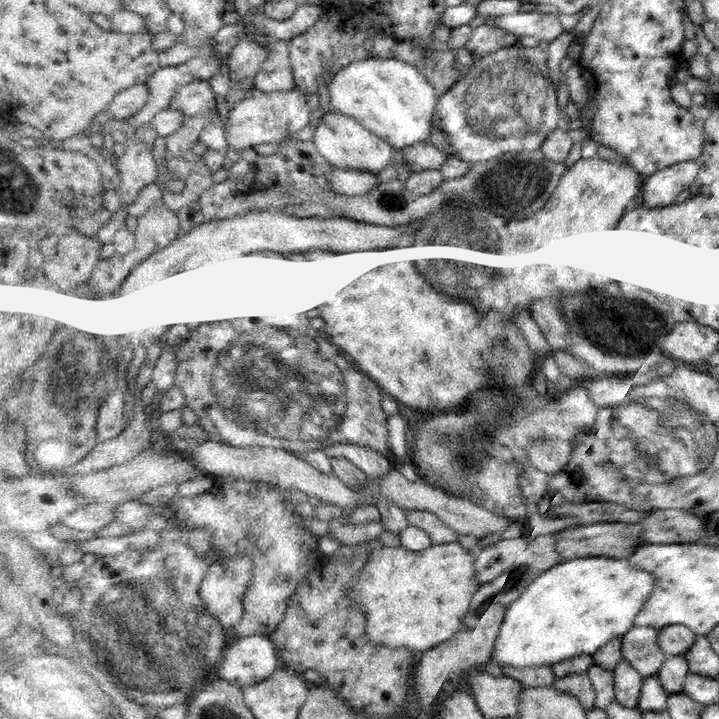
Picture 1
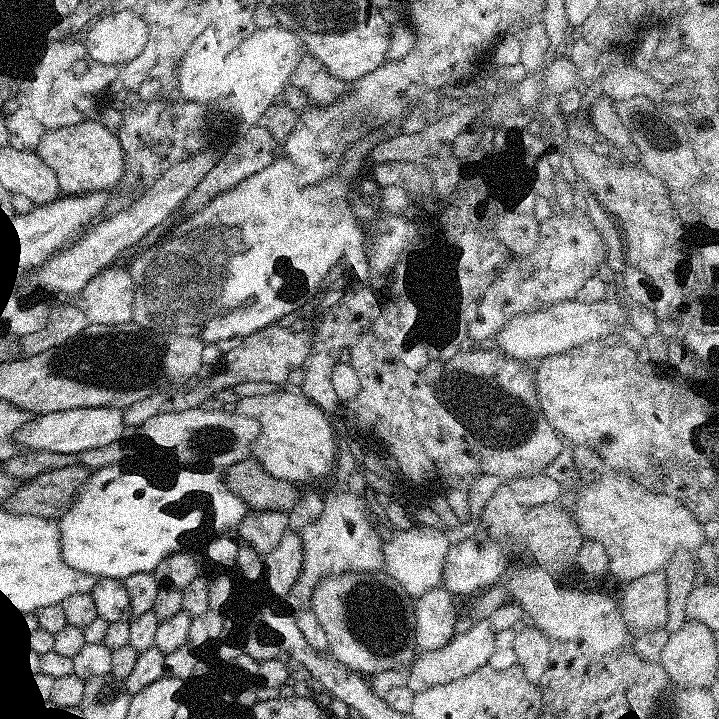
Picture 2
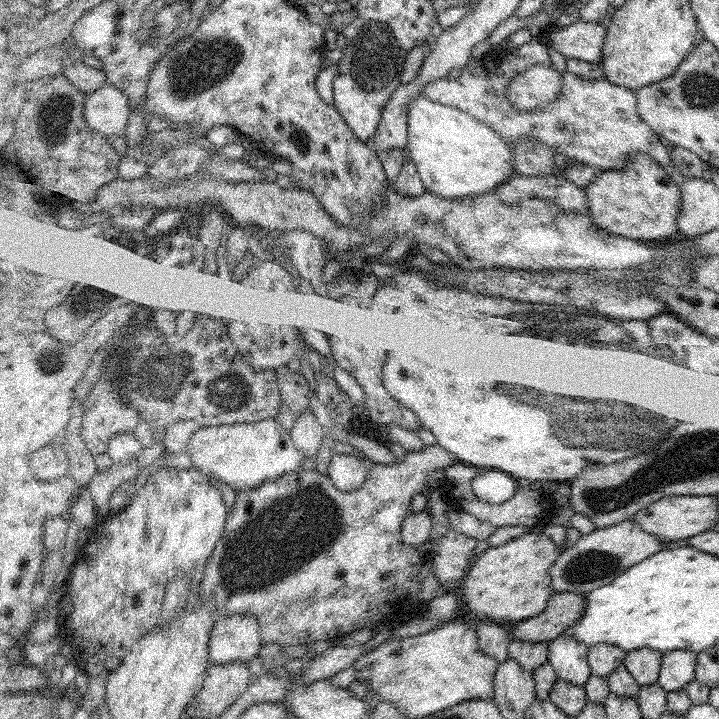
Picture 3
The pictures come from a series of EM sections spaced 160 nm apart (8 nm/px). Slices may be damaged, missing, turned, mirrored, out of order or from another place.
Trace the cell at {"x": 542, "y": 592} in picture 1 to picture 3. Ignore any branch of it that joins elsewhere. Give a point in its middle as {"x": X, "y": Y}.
{"x": 675, "y": 598}

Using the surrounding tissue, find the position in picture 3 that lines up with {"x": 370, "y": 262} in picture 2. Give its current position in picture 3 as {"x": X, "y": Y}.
{"x": 379, "y": 377}

